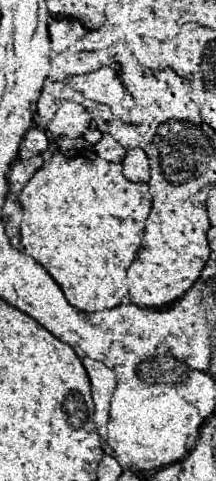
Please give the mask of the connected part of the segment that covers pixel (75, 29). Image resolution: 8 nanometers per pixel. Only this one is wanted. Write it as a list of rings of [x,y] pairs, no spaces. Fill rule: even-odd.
[[[54,19],[48,23],[48,35],[52,41],[52,51],[60,53],[70,49],[74,41],[86,35],[86,29],[76,19]]]

